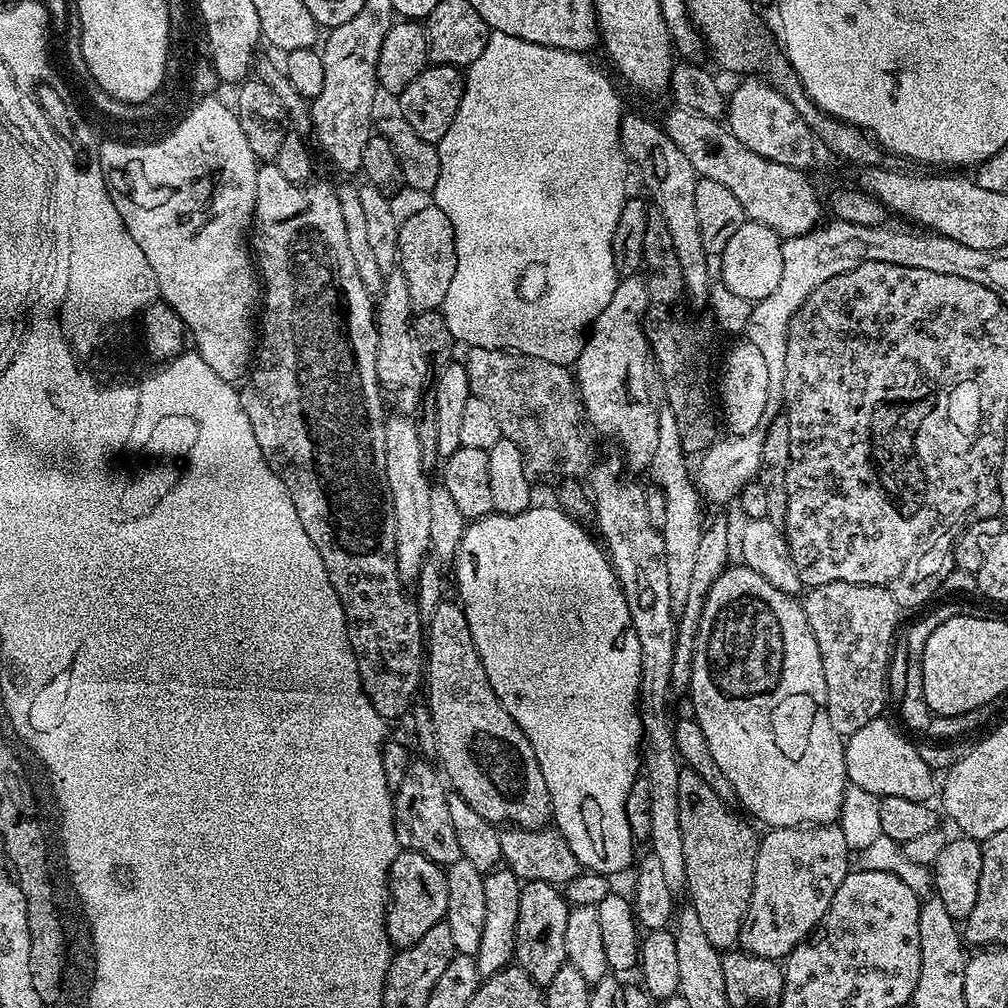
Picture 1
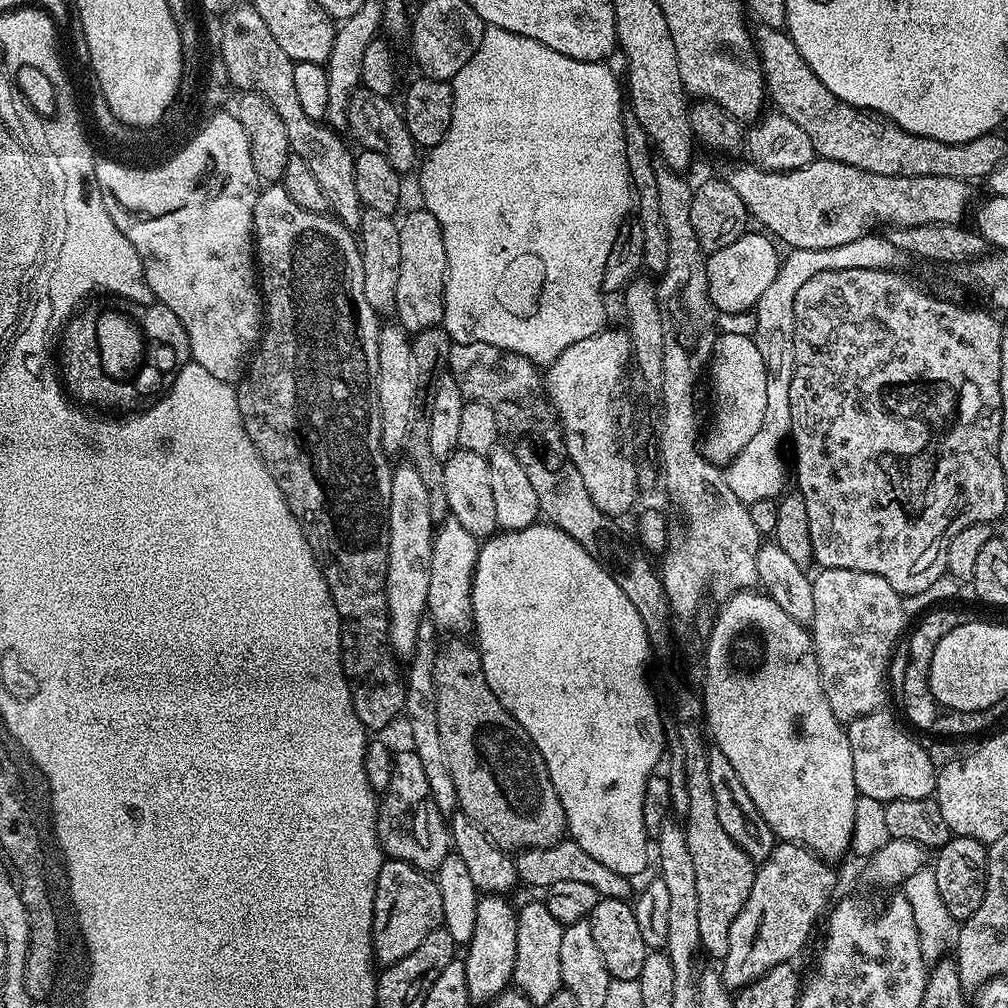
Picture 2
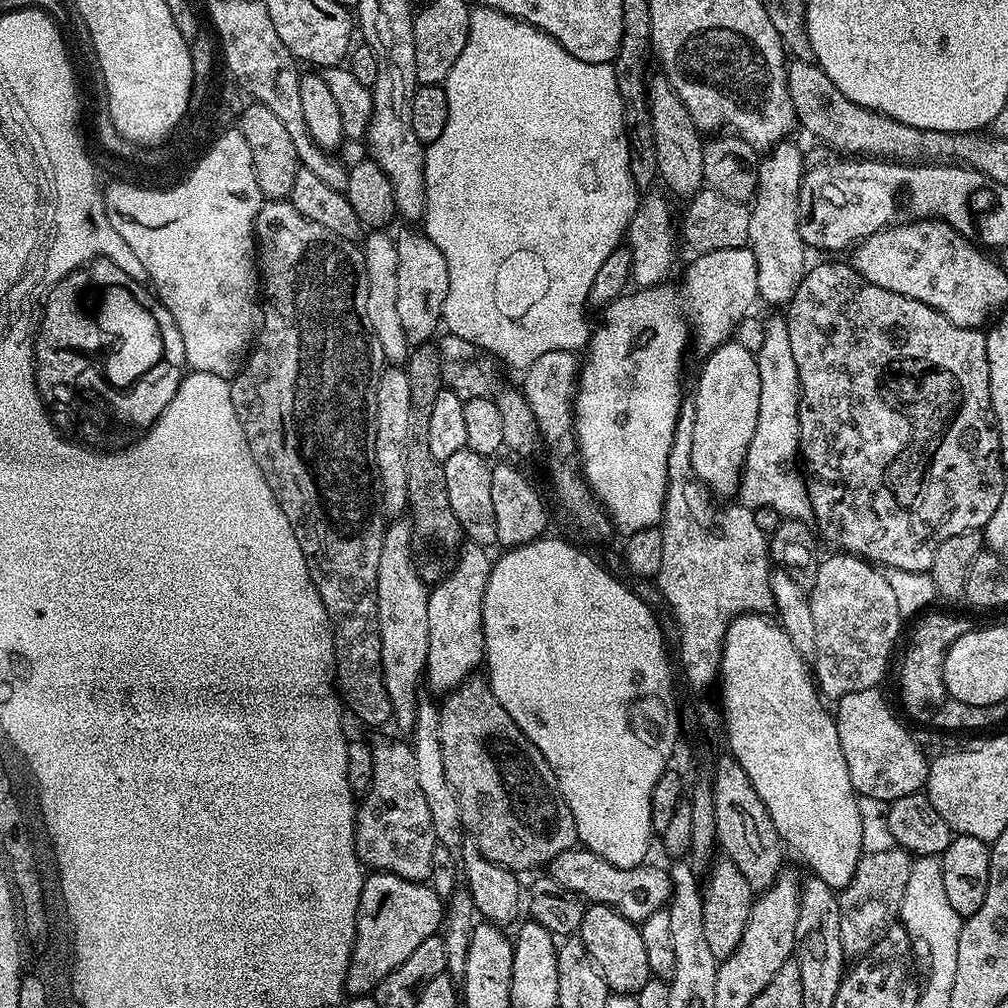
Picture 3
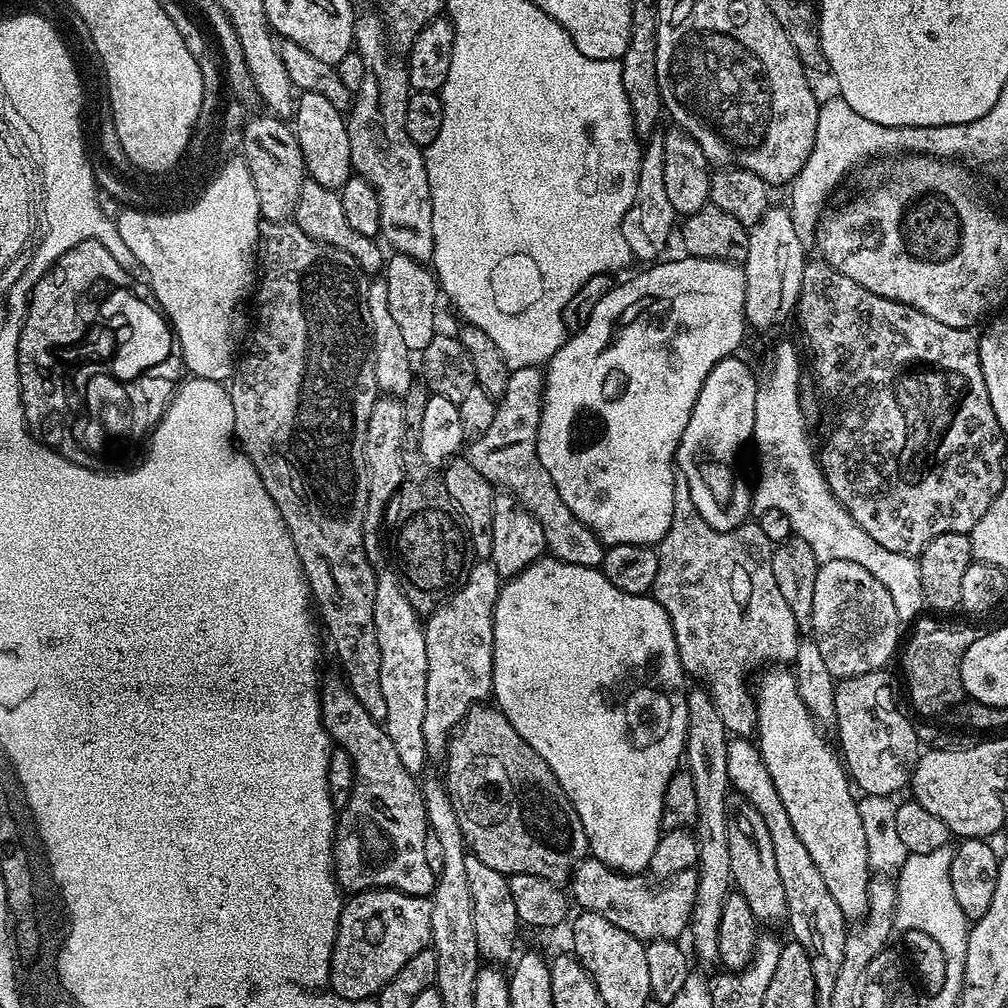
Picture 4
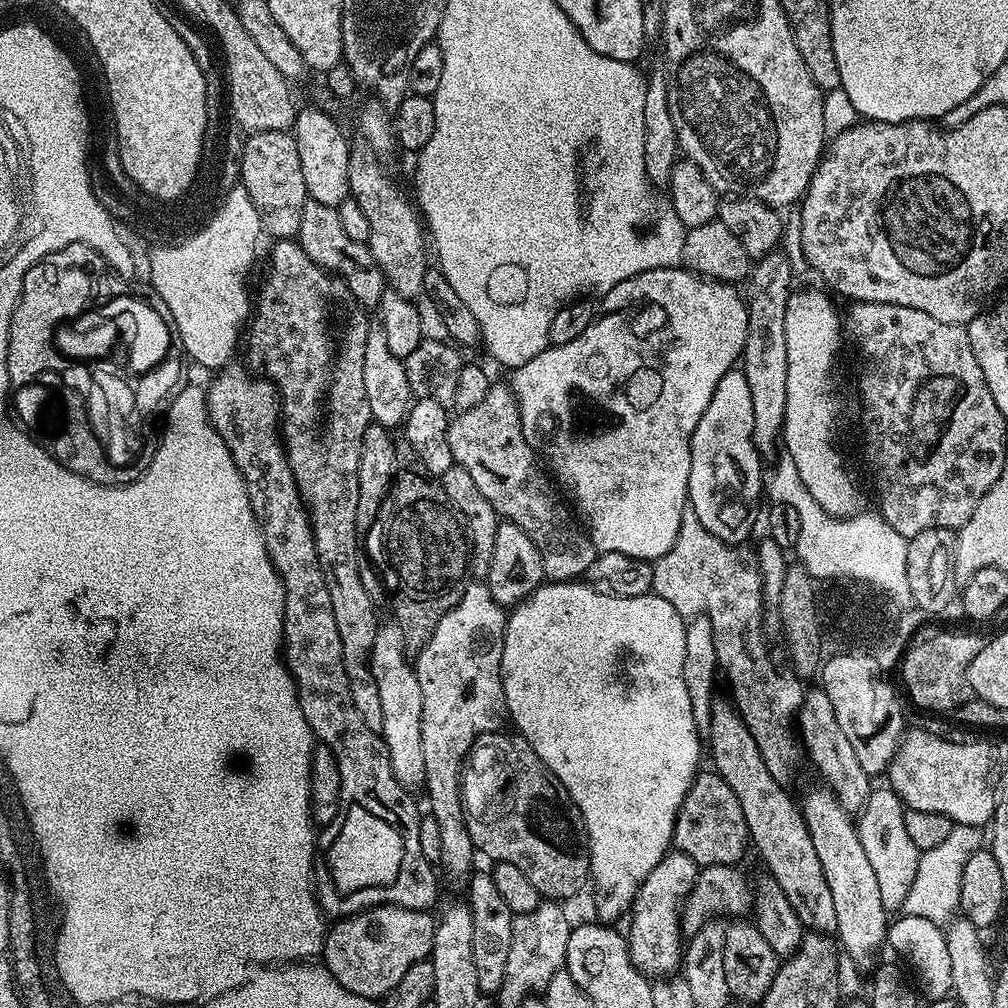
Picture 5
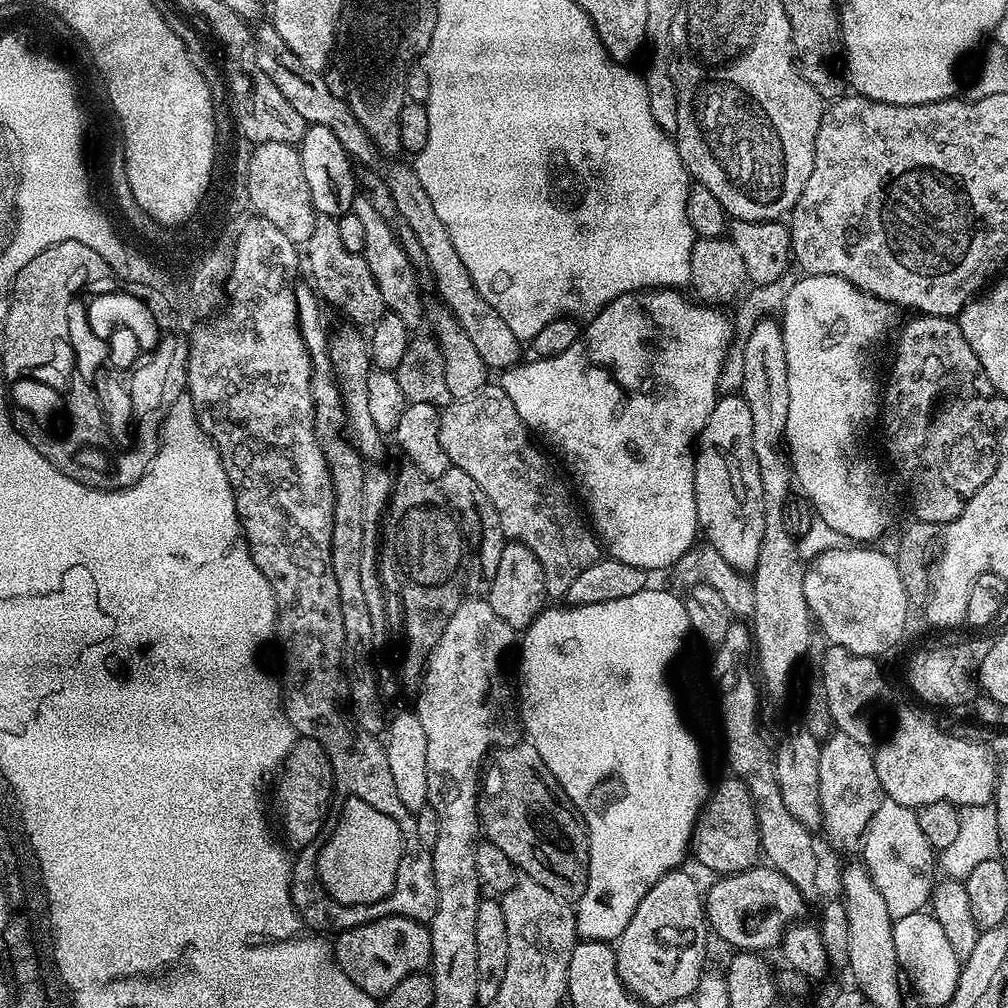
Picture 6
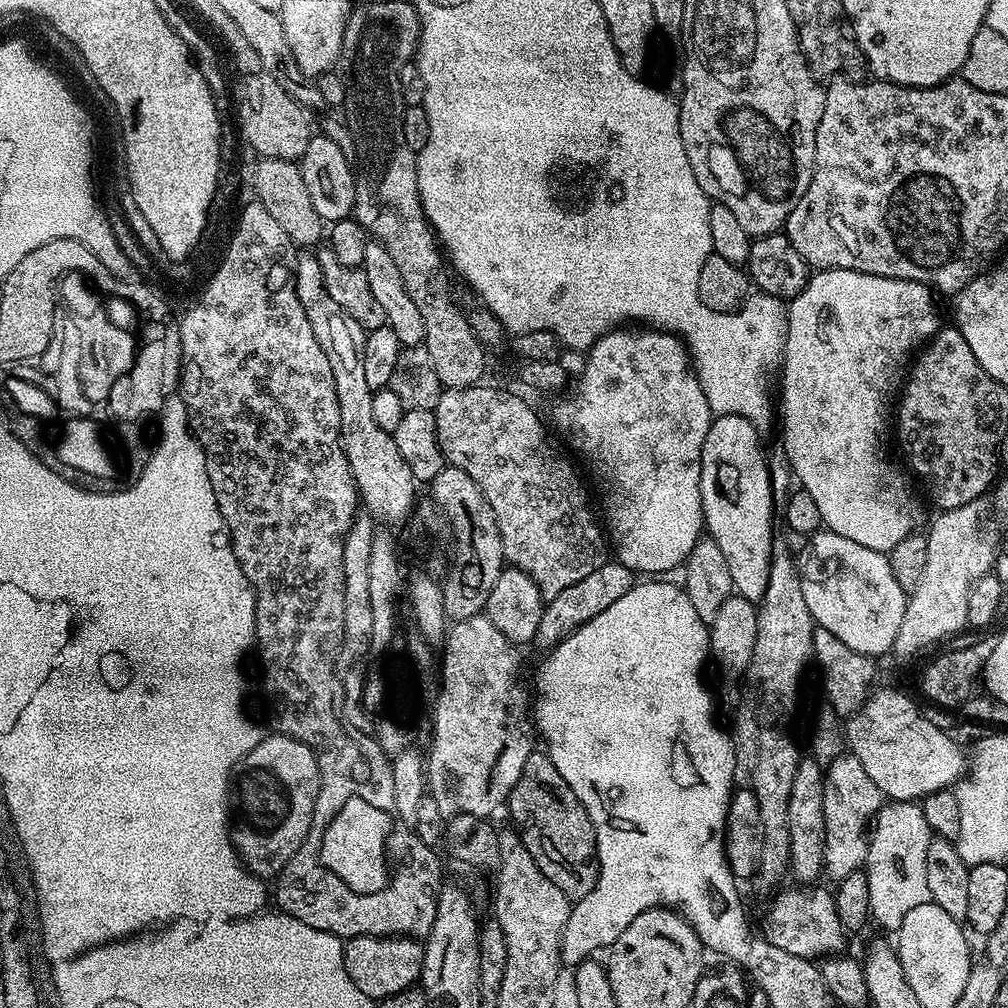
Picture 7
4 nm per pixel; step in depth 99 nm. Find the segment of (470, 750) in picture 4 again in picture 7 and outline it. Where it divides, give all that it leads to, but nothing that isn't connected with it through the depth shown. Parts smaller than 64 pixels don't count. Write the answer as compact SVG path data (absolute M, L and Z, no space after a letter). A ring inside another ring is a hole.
M533 750L530 758L526 758L526 766L522 770L522 778L514 786L512 793L508 795L506 809L512 815L512 820L517 829L522 830L526 850L530 850L530 858L538 862L538 870L562 890L562 894L568 896L569 901L581 900L590 890L594 890L596 879L600 873L600 864L596 860L596 835L594 826L574 790L566 786L566 778L558 774L558 766L554 766L552 759L548 757L547 751Z

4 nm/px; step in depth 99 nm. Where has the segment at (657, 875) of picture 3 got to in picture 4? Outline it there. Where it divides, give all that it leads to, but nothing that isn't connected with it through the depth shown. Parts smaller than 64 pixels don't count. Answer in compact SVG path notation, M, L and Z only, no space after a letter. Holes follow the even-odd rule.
M586 858L572 871L570 896L574 901L575 907L577 904L577 909L593 912L594 914L602 914L602 918L614 922L614 926L619 926L622 930L626 930L626 934L634 934L634 938L645 942L657 938L679 941L681 939L680 935L683 932L685 935L686 929L689 927L692 918L692 908L696 904L696 872L687 868L679 872L677 876L667 877L661 883L664 885L656 893L652 893L651 882L653 883L647 875L618 872L598 859Z

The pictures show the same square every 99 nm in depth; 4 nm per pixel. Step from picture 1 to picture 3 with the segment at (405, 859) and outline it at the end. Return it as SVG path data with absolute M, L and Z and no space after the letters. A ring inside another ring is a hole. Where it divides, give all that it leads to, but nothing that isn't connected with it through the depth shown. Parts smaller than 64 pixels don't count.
M382 871L368 875L372 876L363 877L362 894L358 898L350 969L351 987L360 988L356 990L374 990L390 970L402 966L421 942L441 931L446 911L445 901L427 883Z

